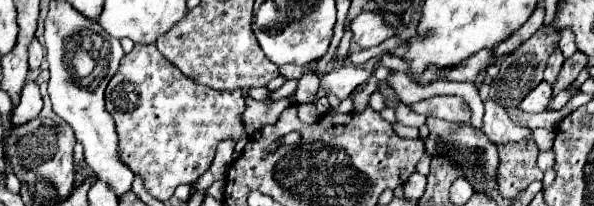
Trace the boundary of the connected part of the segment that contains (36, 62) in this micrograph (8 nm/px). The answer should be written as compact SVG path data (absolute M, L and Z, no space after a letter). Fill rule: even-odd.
M34 40L30 44L30 48L28 48L28 54L30 54L30 68L38 70L40 64L42 64L42 60L44 60L44 48L42 48L42 44L38 40Z

